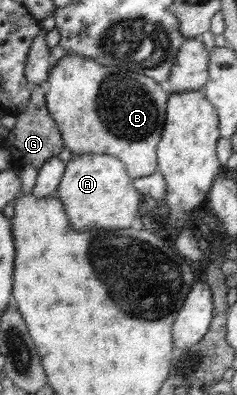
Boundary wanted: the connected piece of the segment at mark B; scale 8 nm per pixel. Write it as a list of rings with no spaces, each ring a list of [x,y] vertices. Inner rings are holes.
[[[67,54],[54,67],[48,83],[52,85],[47,96],[49,109],[73,154],[118,156],[132,178],[156,173],[156,149],[164,130],[168,94],[155,79]]]

